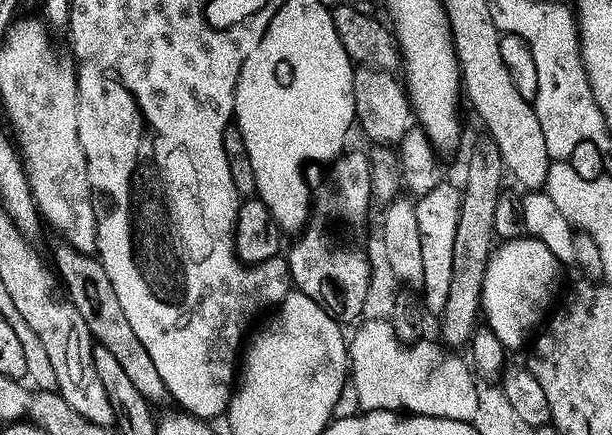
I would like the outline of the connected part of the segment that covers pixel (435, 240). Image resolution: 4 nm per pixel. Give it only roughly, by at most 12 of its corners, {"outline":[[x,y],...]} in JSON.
{"outline":[[444,181],[415,201],[421,300],[442,316],[462,192]]}

